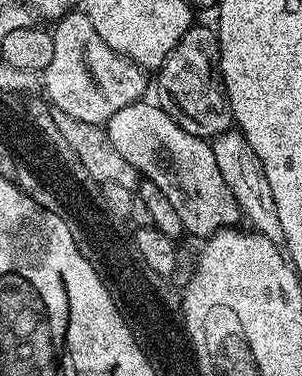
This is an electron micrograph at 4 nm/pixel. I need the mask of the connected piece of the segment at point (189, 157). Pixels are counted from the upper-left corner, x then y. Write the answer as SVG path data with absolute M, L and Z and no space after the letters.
M141 101L126 105L126 109L118 109L118 113L108 119L106 130L110 145L114 145L114 149L118 149L118 153L122 153L122 157L126 157L126 161L130 161L130 165L134 165L134 169L138 169L144 179L154 181L154 185L158 185L158 189L162 189L162 193L170 197L170 205L178 209L178 217L182 217L182 225L189 236L207 237L226 227L236 227L238 221L241 222L240 207L222 179L217 162L214 161L211 142L186 133L186 129L182 129L182 125L174 122L155 102Z

